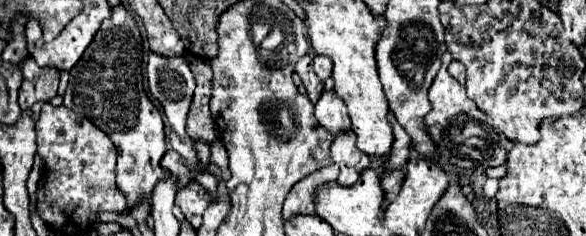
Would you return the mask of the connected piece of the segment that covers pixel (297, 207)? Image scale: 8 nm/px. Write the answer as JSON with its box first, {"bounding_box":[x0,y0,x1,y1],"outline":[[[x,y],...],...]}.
{"bounding_box":[283,163,339,219],"outline":[[[333,163],[333,165],[327,165],[327,169],[317,169],[307,179],[299,181],[285,199],[283,217],[289,219],[291,215],[299,215],[299,213],[313,215],[315,213],[315,189],[323,183],[337,181],[337,175],[339,175],[339,167]]]}

